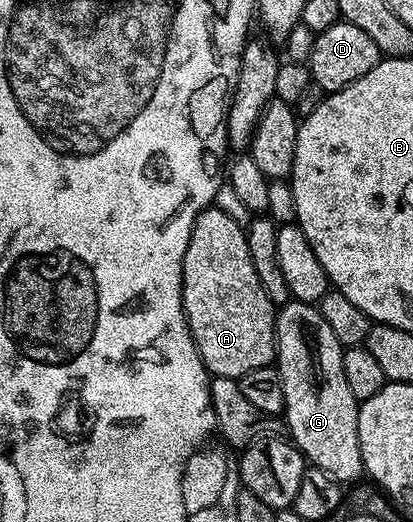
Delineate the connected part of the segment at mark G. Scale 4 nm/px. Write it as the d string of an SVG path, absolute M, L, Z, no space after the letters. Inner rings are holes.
M290 299L288 304L277 308L277 354L275 367L281 375L285 411L283 420L289 423L288 435L297 449L312 467L323 470L330 478L349 486L362 479L365 463L359 446L359 402L347 387L343 374L343 345L335 338L331 326L323 322L320 307Z

